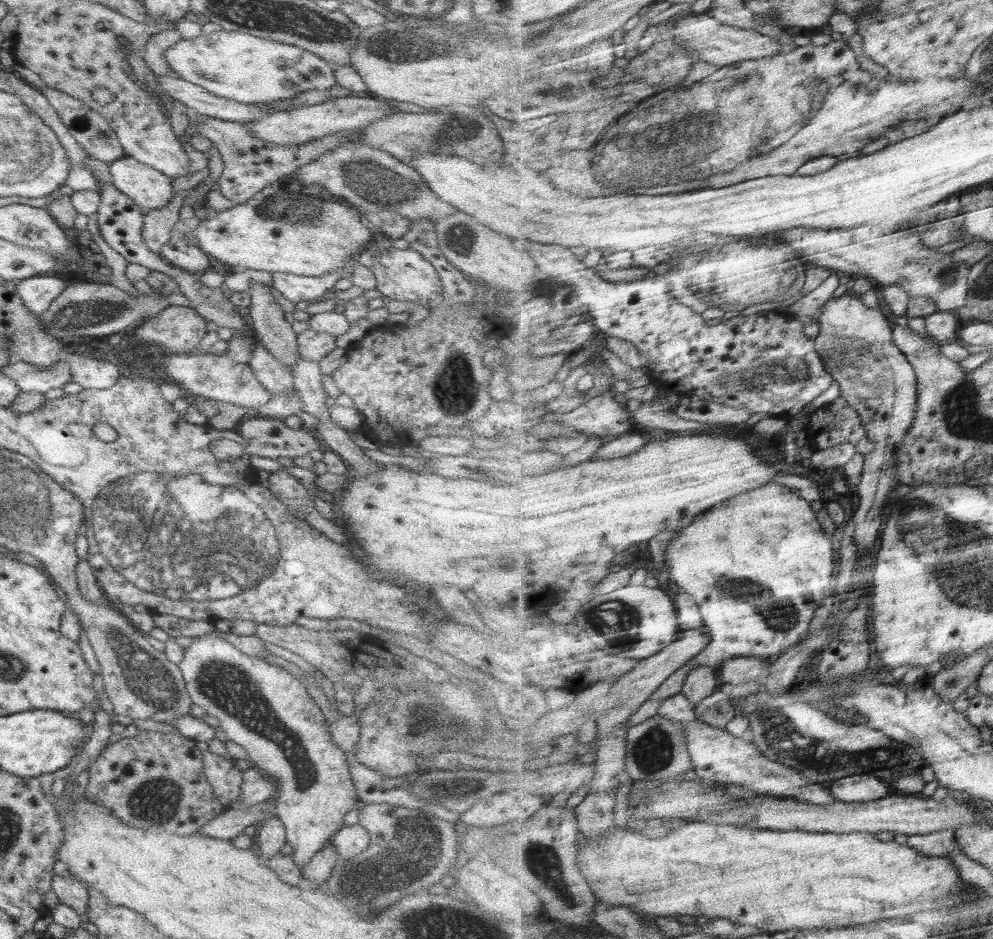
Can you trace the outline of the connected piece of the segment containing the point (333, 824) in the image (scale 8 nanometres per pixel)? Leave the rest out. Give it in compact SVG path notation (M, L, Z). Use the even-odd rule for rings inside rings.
M218 631L194 639L185 648L184 658L177 665L192 702L204 708L206 715L218 718L227 739L242 746L254 767L275 782L278 790L273 798L276 816L285 826L287 842L293 848L291 857L302 870L328 844L333 834L344 826L344 815L359 802L346 754L333 743L321 708L312 700L300 679L264 661L263 657L242 653L220 637Z

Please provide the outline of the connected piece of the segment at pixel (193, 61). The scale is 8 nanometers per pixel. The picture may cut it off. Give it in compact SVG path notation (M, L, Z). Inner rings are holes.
M221 29L183 40L164 55L176 76L189 80L212 94L244 104L273 103L293 99L306 90L328 90L335 85L335 67L316 54L252 34Z

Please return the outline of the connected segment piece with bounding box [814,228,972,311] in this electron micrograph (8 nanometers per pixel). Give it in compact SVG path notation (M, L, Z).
M887 228L888 236L882 238L874 238L874 240L864 240L852 246L844 246L838 250L830 250L830 252L818 252L814 254L814 264L816 266L828 266L828 268L838 268L844 270L844 274L860 274L866 273L868 279L874 283L881 283L884 287L901 284L905 286L913 297L932 297L938 303L940 311L954 311L957 308L967 305L969 295L969 276L972 267L966 263L956 263L953 252L940 253L936 248L930 248L922 243L922 234L917 232L897 232L891 234L890 228Z

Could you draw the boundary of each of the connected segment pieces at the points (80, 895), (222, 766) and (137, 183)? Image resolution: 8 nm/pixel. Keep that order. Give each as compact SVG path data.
M54 874L51 889L57 894L60 903L70 906L80 915L87 913L90 898L86 884L72 876L65 878Z
M207 749L203 752L203 773L213 788L213 795L225 806L224 810L232 808L242 792L241 770L232 761Z
M124 156L109 163L112 184L141 206L160 209L173 198L173 179L135 158Z

